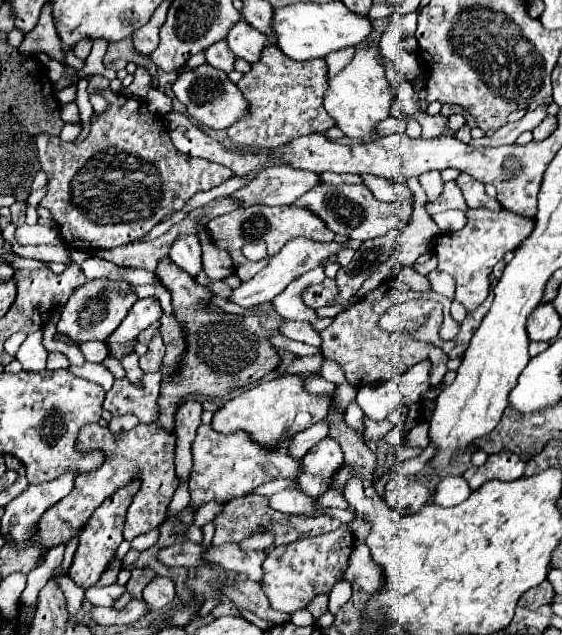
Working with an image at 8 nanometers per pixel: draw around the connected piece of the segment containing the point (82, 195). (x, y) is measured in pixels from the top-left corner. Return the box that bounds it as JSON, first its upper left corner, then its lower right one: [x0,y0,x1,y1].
[37,88,233,250]

